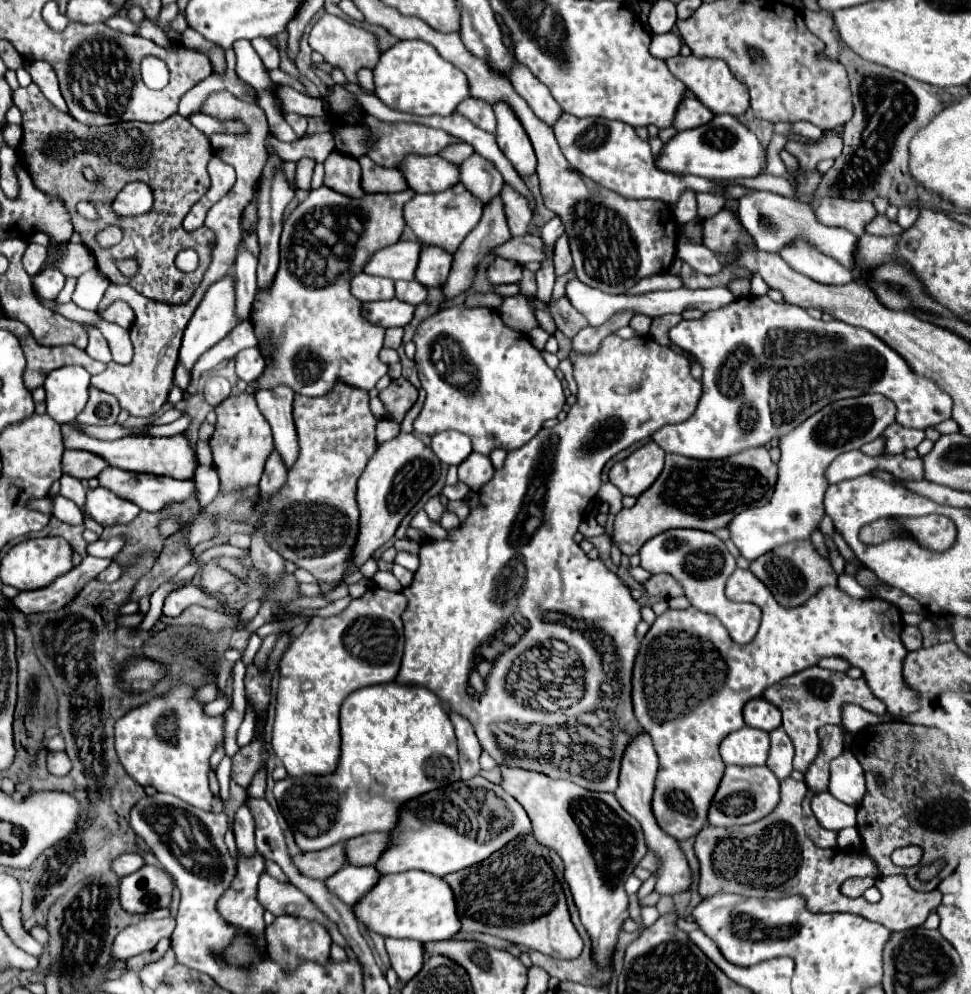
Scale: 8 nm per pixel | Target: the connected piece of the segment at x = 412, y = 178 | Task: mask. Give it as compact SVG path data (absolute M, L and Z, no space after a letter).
M408 155L400 165L410 189L414 193L436 193L446 191L460 183L460 165L454 165L440 155L420 157Z

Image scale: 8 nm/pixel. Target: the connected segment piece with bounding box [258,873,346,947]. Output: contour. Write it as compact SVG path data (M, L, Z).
M264 873L260 877L260 887L258 887L258 899L260 903L264 903L264 907L268 911L272 911L276 917L278 915L298 915L304 919L312 919L318 921L320 925L324 925L330 935L332 941L338 943L340 947L346 947L346 939L340 935L336 923L332 923L298 887L294 887L292 883L282 883L276 881L274 877L270 877L268 873Z

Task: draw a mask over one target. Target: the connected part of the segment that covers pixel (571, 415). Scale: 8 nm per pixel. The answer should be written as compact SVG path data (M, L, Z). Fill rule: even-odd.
M608 335L598 353L578 355L572 351L570 359L574 363L574 379L578 383L578 401L570 407L566 419L552 429L540 429L538 435L534 435L524 447L508 453L504 467L498 469L492 483L480 491L482 505L472 509L470 517L460 523L460 527L448 531L448 541L428 539L422 543L420 567L414 573L412 585L404 589L404 595L408 597L408 607L402 613L406 649L396 683L426 687L438 695L448 711L466 717L482 749L498 765L538 771L550 775L552 779L570 779L572 783L592 791L614 791L618 787L622 755L628 743L642 731L632 709L632 667L640 649L636 625L642 617L640 605L632 599L630 589L616 577L616 573L606 569L602 561L590 561L572 537L586 515L588 503L596 497L602 485L602 467L622 449L634 445L636 441L648 439L656 429L688 419L702 395L702 383L690 375L690 363L684 355L654 343L650 337L620 339L618 335ZM554 615L568 617L562 623L546 623L542 619ZM510 617L522 617L526 623L530 623L530 627L514 647L504 651L492 663L484 693L480 697L468 697L468 677L474 669L474 653L482 643L494 639ZM602 685L612 685L610 689L614 691L614 707L610 713L616 721L616 743L612 743L612 763L596 763L598 771L586 771L580 767L578 773L574 773L560 767L548 767L548 763L536 763L536 759L529 757L518 759L512 753L502 753L496 739L492 739L490 725L498 723L500 719L544 723L544 711L568 711L576 699L580 699L582 707L590 707L590 711L594 711L604 699Z

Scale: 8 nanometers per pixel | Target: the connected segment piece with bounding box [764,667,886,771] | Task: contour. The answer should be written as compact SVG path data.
M810 667L810 669L804 669L800 673L794 673L792 677L786 677L782 681L778 681L776 685L772 685L764 691L764 697L770 703L776 703L780 707L782 717L784 717L782 727L786 729L788 737L794 741L794 747L796 747L794 769L806 771L808 765L814 761L814 757L816 757L820 748L818 729L822 725L832 723L832 725L842 727L842 707L846 703L860 705L862 709L868 709L876 715L886 713L886 705L870 691L870 687L864 681L866 681L864 677L852 679L846 673L842 675L840 671Z

